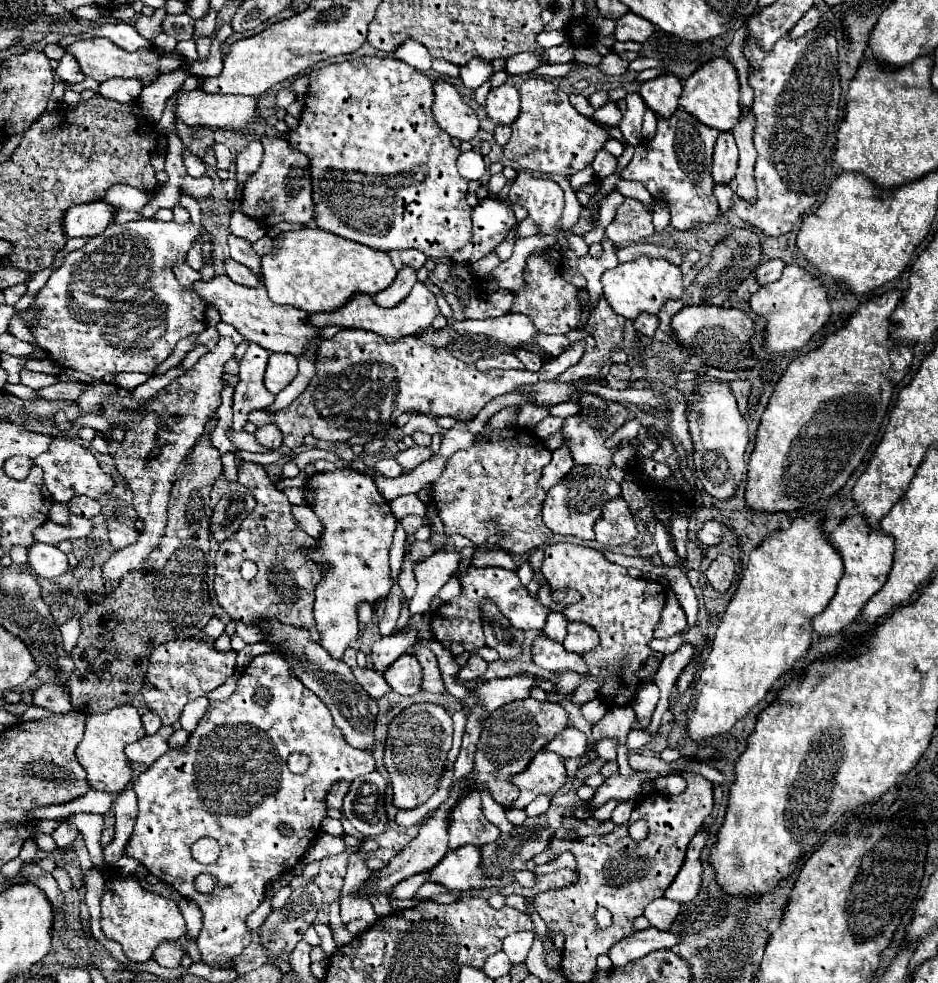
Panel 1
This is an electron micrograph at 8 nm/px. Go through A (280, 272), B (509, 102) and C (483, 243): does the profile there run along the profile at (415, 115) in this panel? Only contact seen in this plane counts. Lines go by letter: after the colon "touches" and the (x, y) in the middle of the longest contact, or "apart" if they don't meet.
A: touches (351, 239)
B: apart
C: touches (471, 236)

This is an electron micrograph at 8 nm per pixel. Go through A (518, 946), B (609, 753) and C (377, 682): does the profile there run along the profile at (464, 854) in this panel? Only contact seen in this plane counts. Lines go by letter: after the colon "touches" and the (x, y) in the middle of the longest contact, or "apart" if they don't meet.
A: apart
B: apart
C: apart

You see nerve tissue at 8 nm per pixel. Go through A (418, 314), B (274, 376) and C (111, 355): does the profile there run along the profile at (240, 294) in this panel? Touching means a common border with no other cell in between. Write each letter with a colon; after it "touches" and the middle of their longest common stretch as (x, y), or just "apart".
A: touches (310, 323)
B: touches (286, 352)
C: touches (199, 297)

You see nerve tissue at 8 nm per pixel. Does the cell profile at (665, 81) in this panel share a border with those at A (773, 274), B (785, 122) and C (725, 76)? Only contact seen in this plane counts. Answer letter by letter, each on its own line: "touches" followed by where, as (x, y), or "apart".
A: apart
B: apart
C: touches (680, 94)

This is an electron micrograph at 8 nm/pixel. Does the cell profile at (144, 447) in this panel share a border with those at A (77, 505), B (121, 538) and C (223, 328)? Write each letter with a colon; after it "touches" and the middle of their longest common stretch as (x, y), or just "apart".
A: apart
B: touches (128, 545)
C: touches (229, 338)

